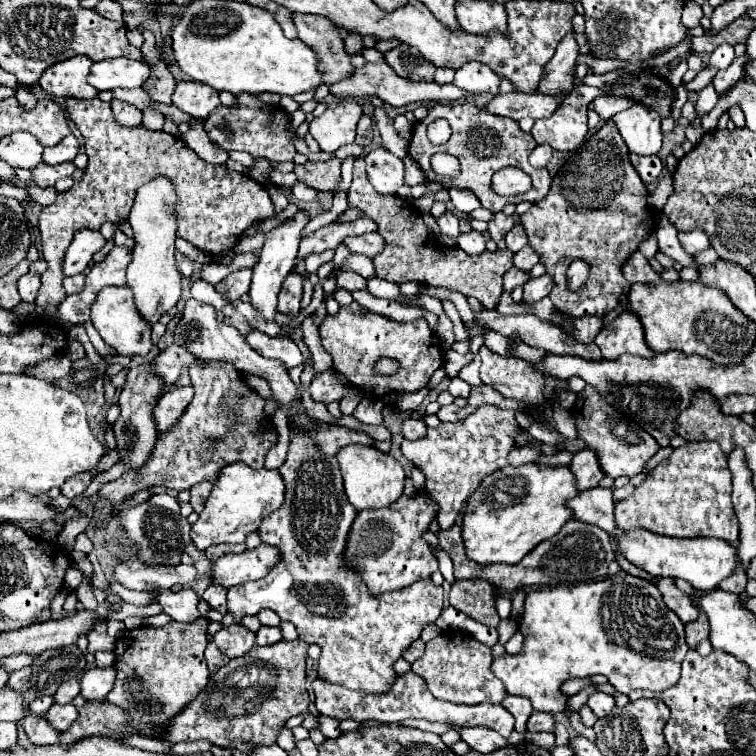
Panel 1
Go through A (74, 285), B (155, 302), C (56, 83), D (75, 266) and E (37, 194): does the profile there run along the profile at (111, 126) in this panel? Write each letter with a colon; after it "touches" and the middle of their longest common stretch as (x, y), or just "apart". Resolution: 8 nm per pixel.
A: touches (63, 286)
B: touches (175, 192)
C: touches (82, 99)
D: touches (69, 245)
E: touches (52, 203)

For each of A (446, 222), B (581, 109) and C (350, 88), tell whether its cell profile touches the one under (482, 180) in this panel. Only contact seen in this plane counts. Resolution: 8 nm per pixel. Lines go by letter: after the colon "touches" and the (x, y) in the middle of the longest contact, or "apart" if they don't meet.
A: apart
B: touches (533, 138)
C: touches (443, 102)

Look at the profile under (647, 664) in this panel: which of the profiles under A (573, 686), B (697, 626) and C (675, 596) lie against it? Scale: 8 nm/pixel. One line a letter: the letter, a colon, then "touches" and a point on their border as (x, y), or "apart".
A: touches (569, 679)
B: touches (685, 636)
C: touches (667, 605)

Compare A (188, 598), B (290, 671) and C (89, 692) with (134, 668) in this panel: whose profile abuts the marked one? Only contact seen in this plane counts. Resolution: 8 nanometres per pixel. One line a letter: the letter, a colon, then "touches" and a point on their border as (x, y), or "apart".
A: touches (187, 622)
B: touches (185, 707)
C: touches (113, 683)

